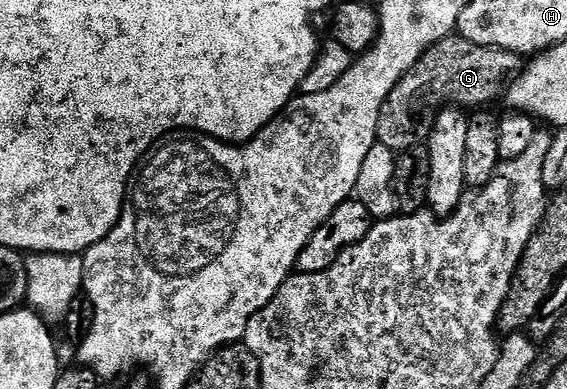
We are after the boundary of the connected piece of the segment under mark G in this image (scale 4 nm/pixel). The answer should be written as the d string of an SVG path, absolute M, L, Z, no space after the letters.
M451 35L440 39L410 68L409 73L403 75L400 83L388 95L384 107L378 116L378 140L377 144L394 150L395 154L401 155L407 151L414 151L419 148L418 144L429 138L434 118L442 112L444 107L467 107L466 105L478 105L474 107L486 107L489 101L494 101L503 96L508 82L519 72L519 54L507 49L496 47L484 47L472 43L468 39L457 35Z

